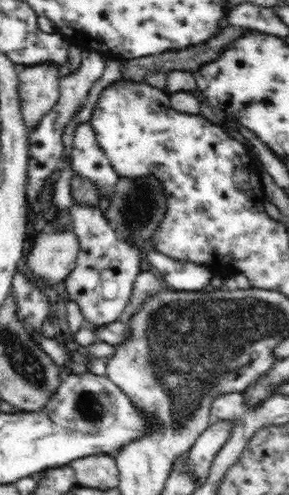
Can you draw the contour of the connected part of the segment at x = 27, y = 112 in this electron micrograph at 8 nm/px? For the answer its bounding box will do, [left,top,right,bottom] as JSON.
[19,64,64,132]

